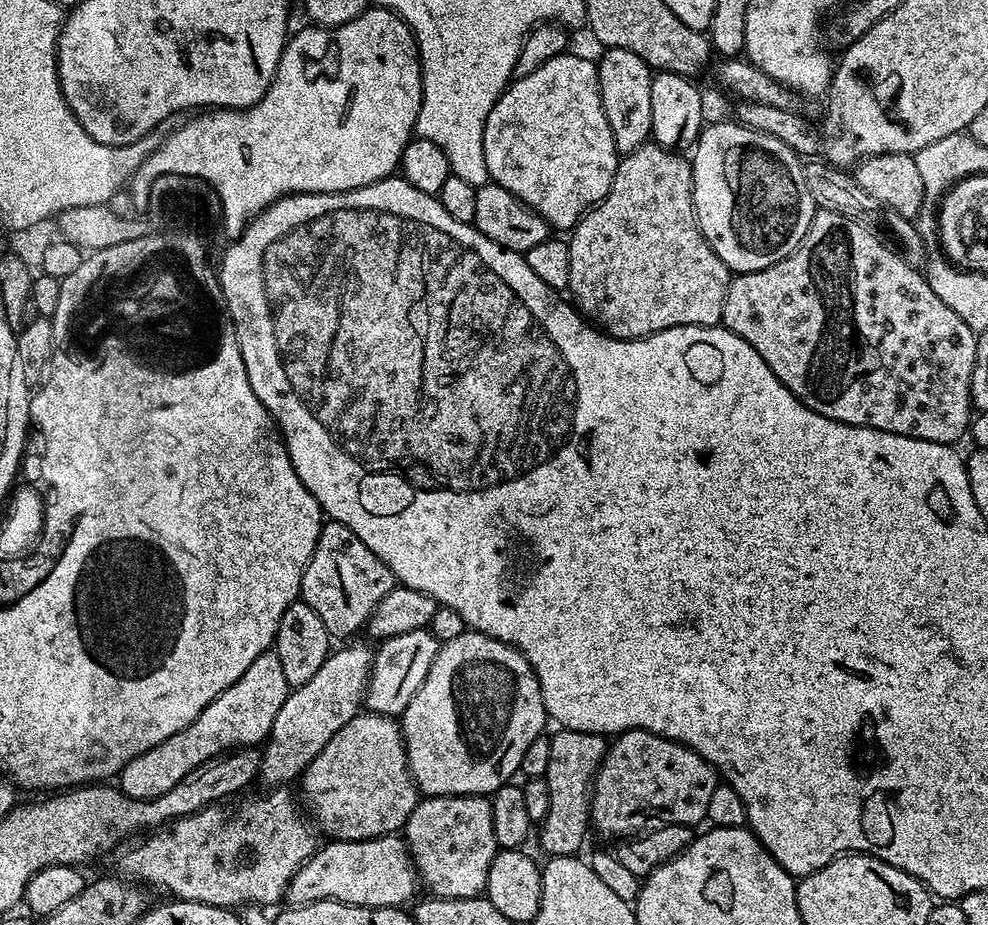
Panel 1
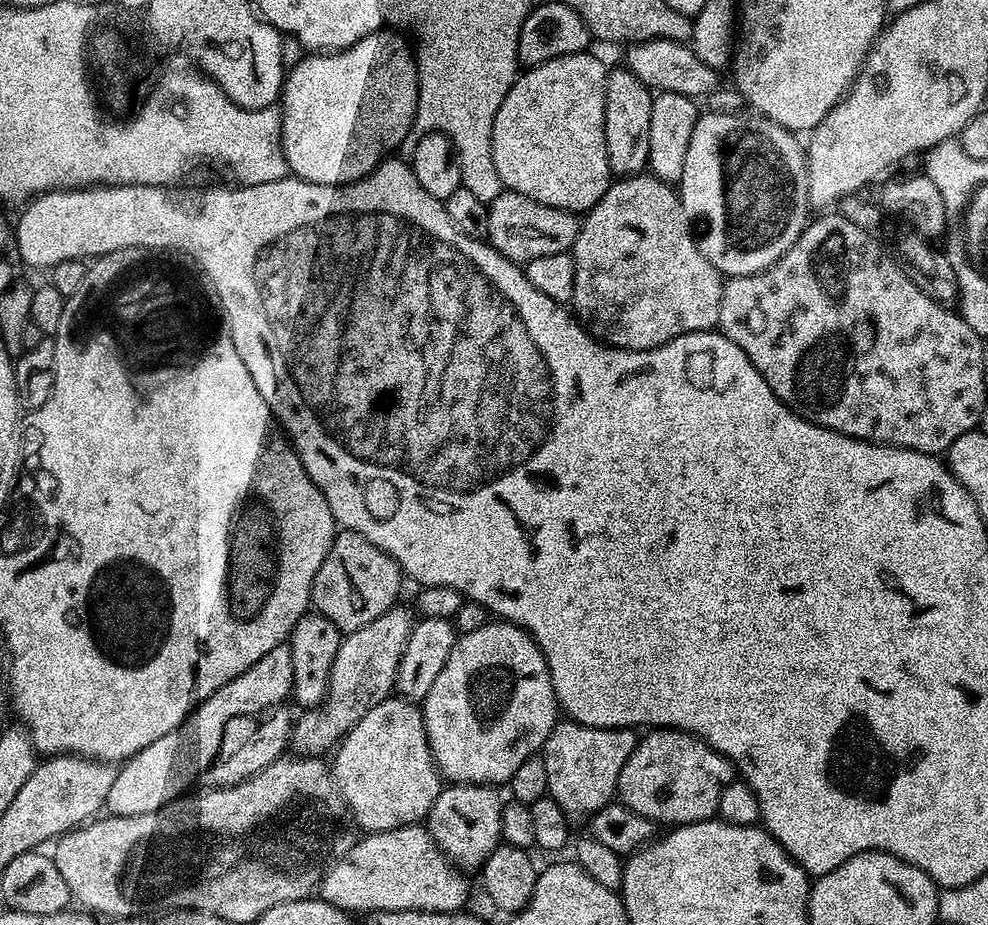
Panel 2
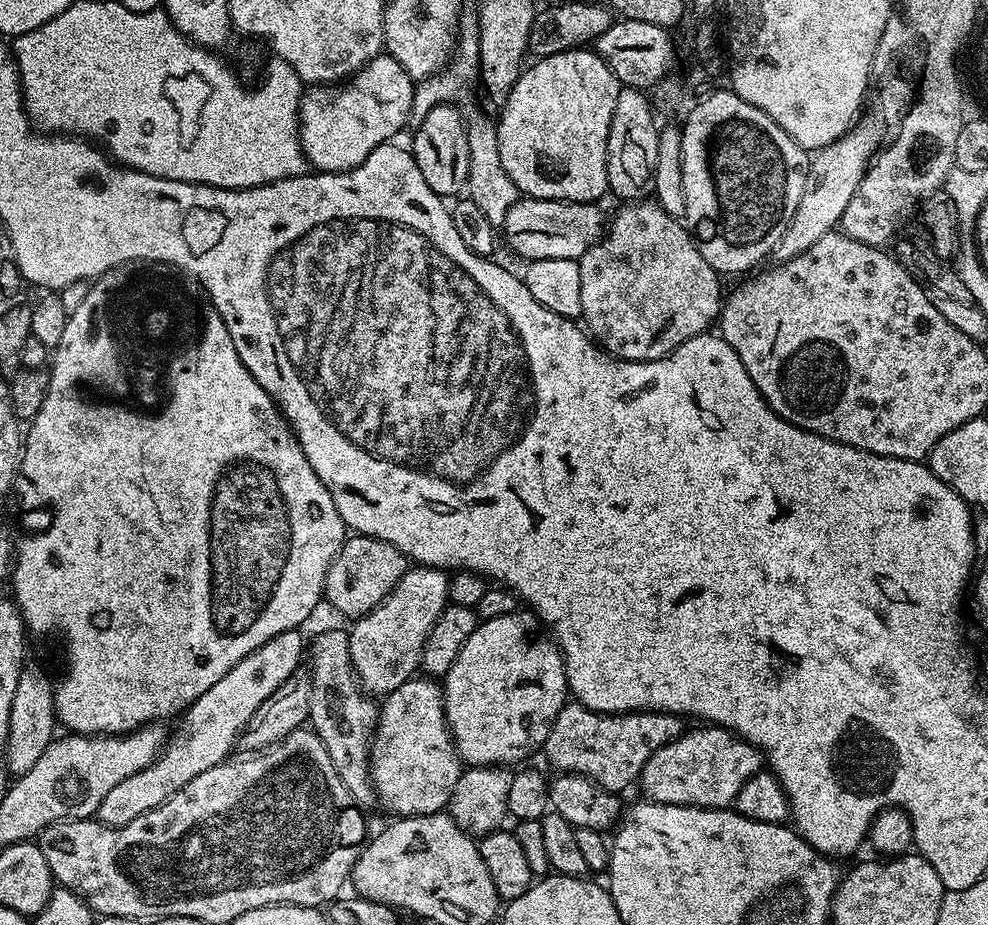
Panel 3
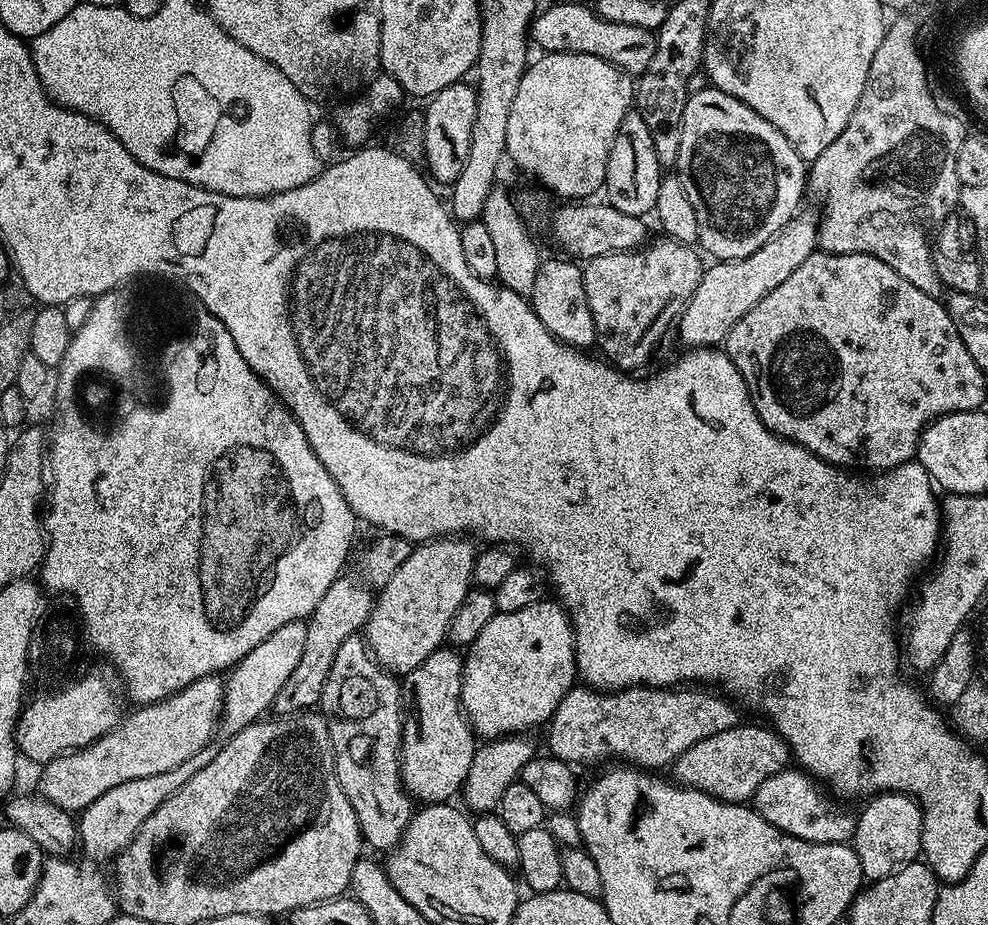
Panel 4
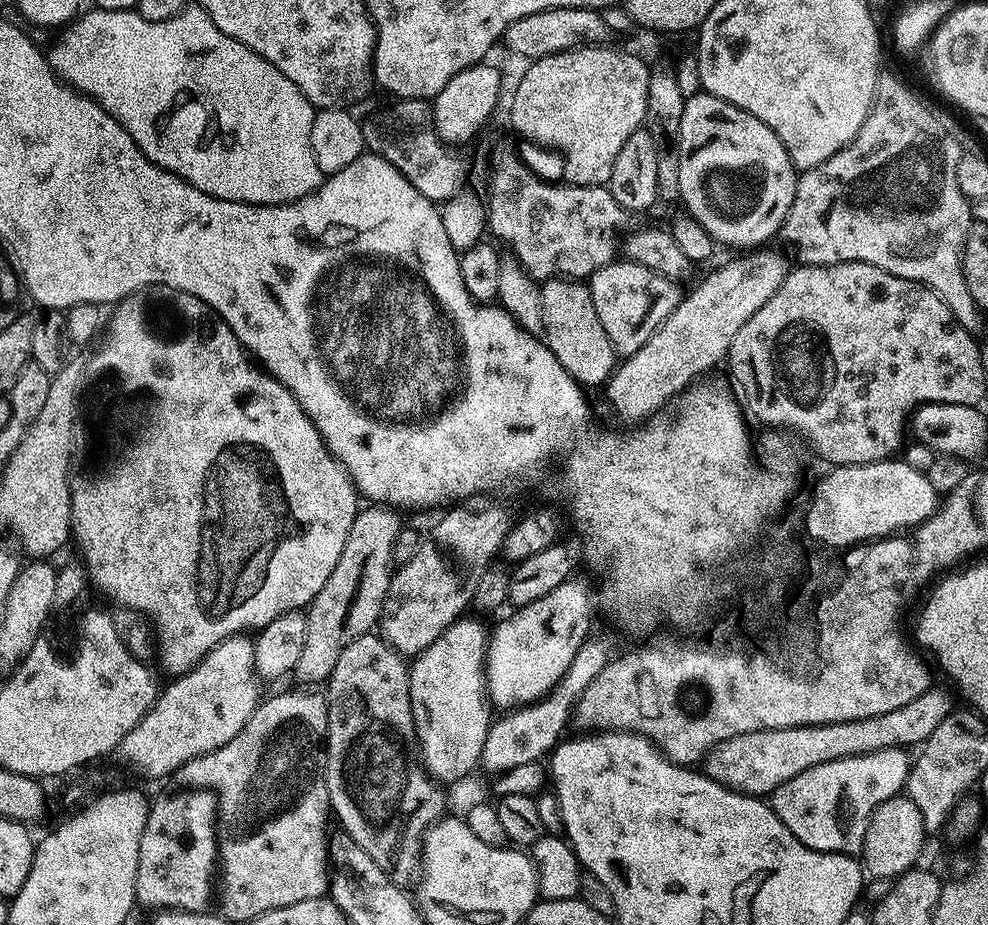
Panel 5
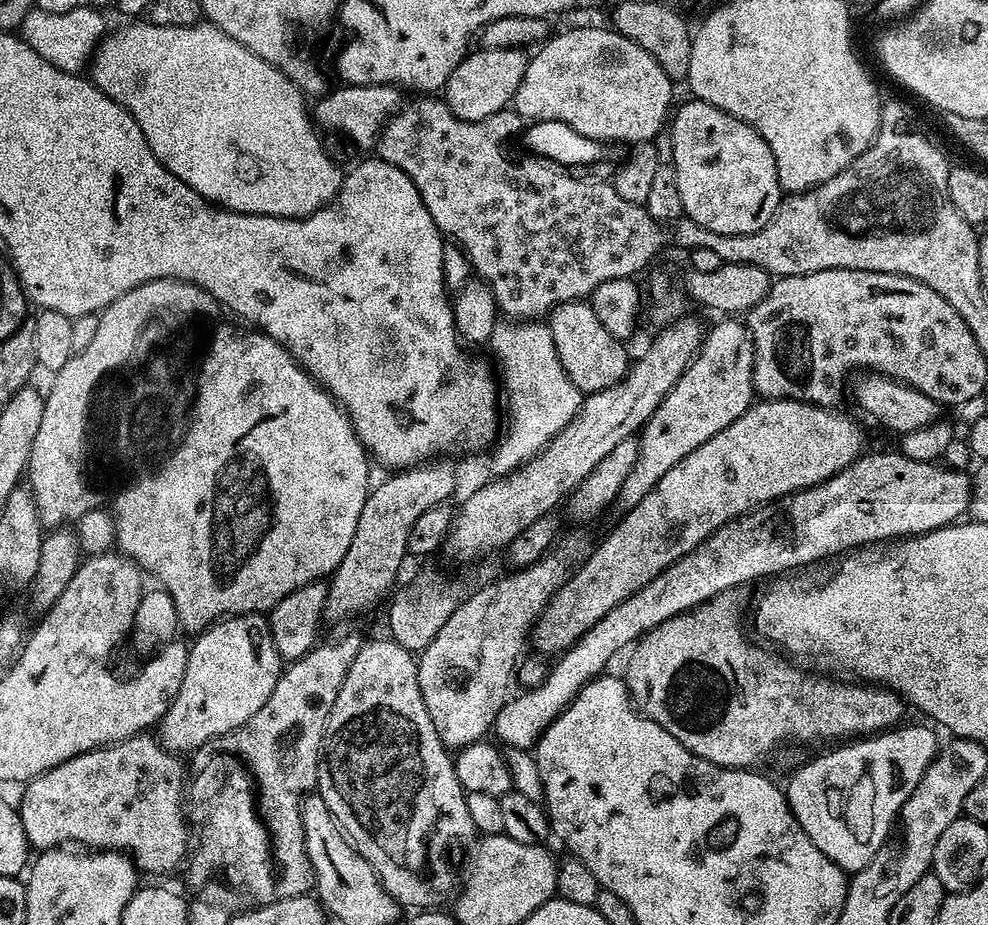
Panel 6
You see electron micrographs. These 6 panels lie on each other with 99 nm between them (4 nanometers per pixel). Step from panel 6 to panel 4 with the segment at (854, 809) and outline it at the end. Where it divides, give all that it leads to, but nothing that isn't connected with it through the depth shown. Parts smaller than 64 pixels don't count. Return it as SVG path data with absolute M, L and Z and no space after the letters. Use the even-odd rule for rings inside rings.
M796 766L786 767L778 774L770 774L770 778L766 778L766 782L754 790L750 804L758 815L770 822L770 826L778 826L778 830L806 842L847 844L855 834L857 817L848 813L843 803L830 798L817 781Z

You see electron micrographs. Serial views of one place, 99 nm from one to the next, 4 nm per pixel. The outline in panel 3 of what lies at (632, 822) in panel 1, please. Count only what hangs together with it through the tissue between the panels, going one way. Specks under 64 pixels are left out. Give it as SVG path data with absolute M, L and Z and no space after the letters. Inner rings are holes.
M696 726L693 730L685 731L677 740L671 740L662 750L658 750L646 762L640 772L639 787L644 787L644 792L649 801L657 804L681 804L691 808L723 808L735 805L738 790L746 778L750 778L762 768L762 753L753 744L747 744L740 736L735 736L727 728L715 726Z

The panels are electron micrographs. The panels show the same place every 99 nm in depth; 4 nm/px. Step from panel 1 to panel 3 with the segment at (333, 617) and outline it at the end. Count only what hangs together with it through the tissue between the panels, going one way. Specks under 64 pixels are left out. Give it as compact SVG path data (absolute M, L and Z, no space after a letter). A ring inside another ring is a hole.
M352 534L345 539L338 554L330 562L324 579L323 599L328 600L332 608L337 608L344 616L359 618L374 610L394 590L394 586L408 571L410 561L390 542L378 539L377 536Z

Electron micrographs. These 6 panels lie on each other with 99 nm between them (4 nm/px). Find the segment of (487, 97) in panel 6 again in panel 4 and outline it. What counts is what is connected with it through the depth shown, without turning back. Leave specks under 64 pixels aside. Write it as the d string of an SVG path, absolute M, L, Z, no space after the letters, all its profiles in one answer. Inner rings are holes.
M468 82L451 84L446 86L446 90L431 97L427 104L428 109L424 112L424 124L422 123L422 160L423 163L428 163L433 176L431 179L437 185L450 186L458 178L458 174L462 174L462 166L466 166L466 154L470 154L470 130L474 126L476 113L476 90Z

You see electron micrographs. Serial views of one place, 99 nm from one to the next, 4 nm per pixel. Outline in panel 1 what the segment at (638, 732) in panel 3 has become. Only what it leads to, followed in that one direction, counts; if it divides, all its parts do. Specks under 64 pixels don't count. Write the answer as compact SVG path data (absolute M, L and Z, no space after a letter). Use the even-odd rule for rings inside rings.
M556 730L556 733L551 733L550 736L550 766L546 770L546 774L542 779L548 783L548 789L550 790L550 810L548 816L538 828L538 836L540 832L540 848L545 852L545 857L551 858L553 856L575 856L581 850L580 847L584 844L584 835L590 832L590 789L592 787L592 781L595 777L596 771L599 770L600 764L604 761L604 754L606 751L606 740L604 736L596 736L592 732L570 732L567 730Z

